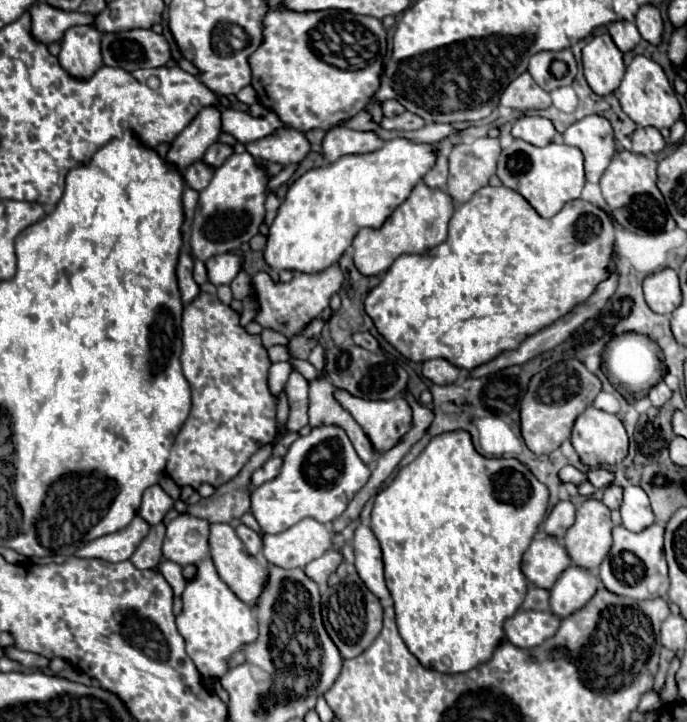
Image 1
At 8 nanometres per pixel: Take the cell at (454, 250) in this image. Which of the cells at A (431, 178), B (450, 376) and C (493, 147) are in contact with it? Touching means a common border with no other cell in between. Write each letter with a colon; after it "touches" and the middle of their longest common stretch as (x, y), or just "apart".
A: apart
B: touches (444, 359)
C: touches (472, 195)

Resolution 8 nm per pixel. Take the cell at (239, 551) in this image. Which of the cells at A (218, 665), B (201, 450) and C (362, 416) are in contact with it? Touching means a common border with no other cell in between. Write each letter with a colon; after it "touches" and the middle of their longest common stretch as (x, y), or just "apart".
A: touches (228, 585)
B: apart
C: apart

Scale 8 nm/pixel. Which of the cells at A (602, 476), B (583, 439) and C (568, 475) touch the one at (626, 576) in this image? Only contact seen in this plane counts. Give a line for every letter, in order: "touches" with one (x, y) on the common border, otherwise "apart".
A: apart
B: apart
C: apart

